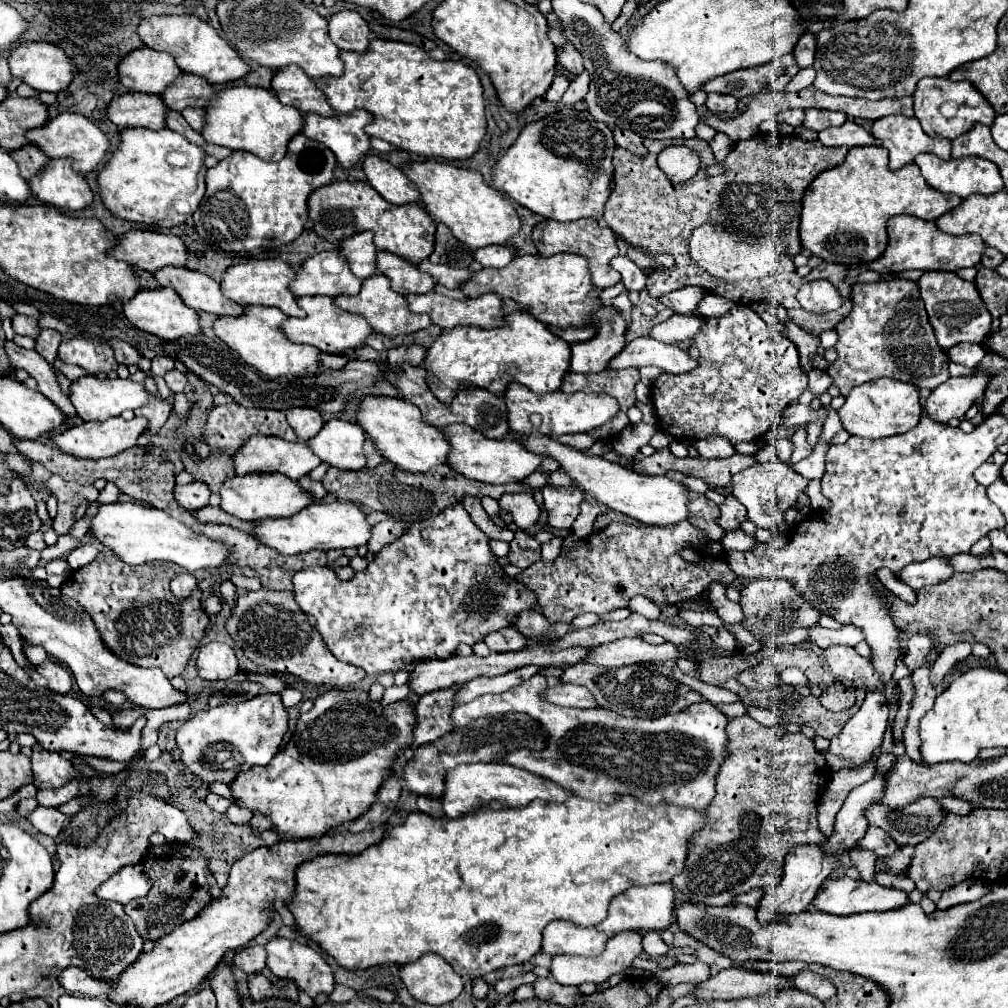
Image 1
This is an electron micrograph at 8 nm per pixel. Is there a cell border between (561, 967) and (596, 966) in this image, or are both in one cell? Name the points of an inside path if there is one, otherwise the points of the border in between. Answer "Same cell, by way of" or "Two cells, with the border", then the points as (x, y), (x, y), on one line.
Same cell, by way of (581, 973)

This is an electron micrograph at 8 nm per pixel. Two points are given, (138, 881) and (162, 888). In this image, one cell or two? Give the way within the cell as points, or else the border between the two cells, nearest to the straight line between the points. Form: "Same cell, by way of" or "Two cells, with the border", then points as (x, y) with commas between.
Two cells, with the border (124, 906), (129, 901), (144, 897), (151, 890), (151, 880), (143, 871), (143, 864), (141, 862)

